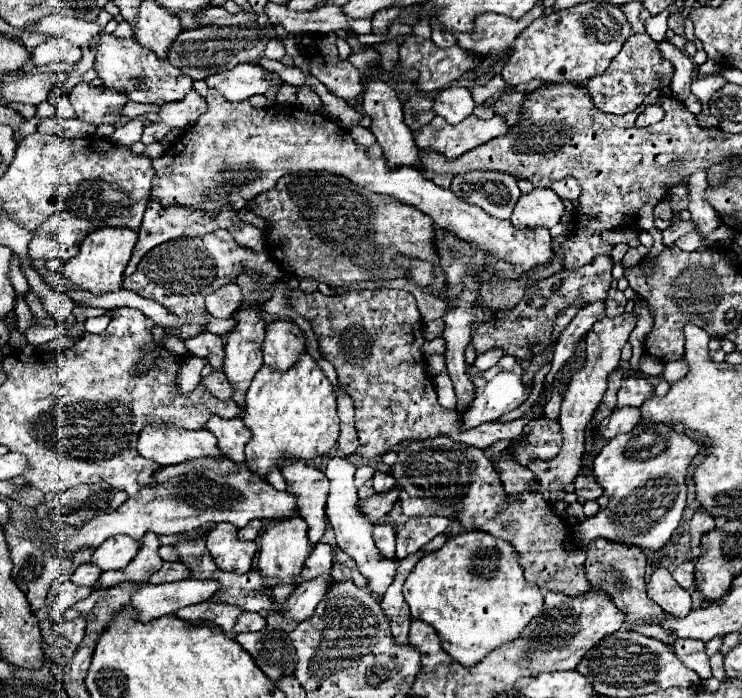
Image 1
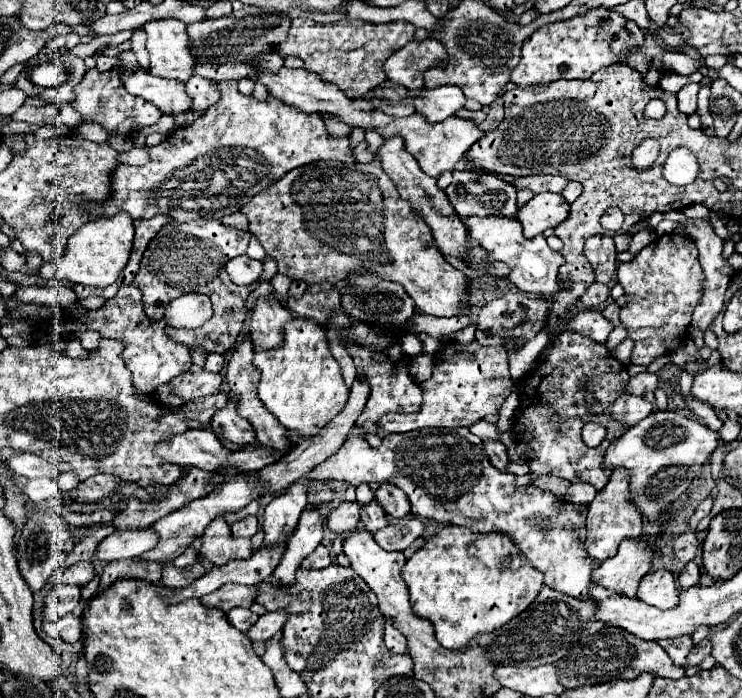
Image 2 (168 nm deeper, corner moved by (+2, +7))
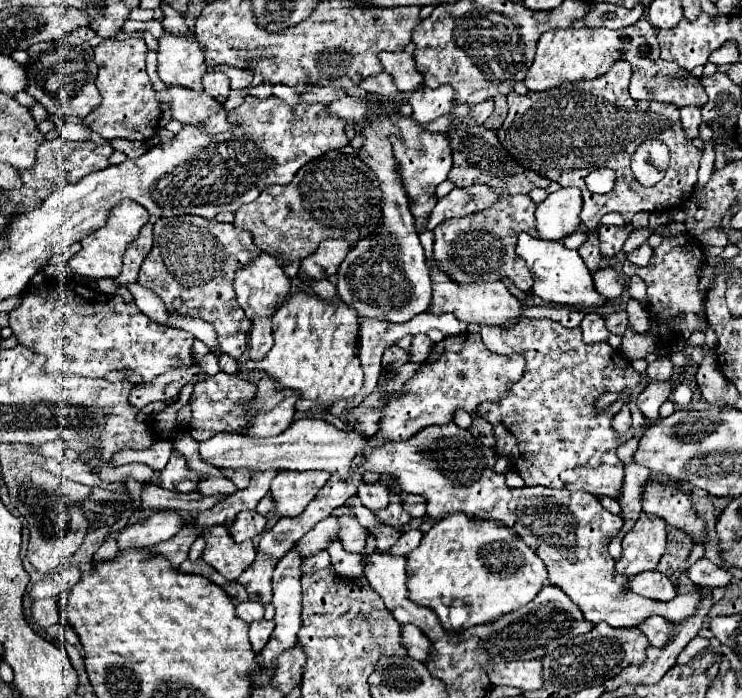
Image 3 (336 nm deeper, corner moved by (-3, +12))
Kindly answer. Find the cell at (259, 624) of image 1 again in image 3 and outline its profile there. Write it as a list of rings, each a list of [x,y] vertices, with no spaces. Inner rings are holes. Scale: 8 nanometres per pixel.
[[[240,602],[236,606],[236,616],[242,618],[244,622],[256,622],[256,620],[262,620],[264,618],[264,606],[258,604],[258,602]]]

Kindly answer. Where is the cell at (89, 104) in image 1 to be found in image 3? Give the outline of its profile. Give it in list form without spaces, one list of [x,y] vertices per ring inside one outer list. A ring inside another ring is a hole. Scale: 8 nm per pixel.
[[[144,38],[104,40],[94,48],[94,60],[100,68],[96,86],[102,94],[102,104],[86,116],[86,124],[90,124],[90,128],[104,140],[148,140],[158,132],[160,104],[146,74],[146,52]]]

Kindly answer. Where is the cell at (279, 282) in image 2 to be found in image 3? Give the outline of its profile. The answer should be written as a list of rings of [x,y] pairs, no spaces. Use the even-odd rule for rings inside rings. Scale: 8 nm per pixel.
[[[324,240],[314,254],[302,260],[300,270],[304,276],[300,278],[302,282],[306,280],[322,280],[338,272],[338,266],[344,262],[348,256],[352,244],[348,240]]]

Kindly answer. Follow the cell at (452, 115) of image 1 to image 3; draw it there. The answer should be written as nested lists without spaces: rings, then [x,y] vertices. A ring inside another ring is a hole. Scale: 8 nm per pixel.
[[[422,86],[422,88],[414,90],[408,100],[412,106],[412,118],[418,124],[436,120],[450,112],[452,98],[454,98],[454,90],[450,90],[450,86],[442,86],[436,90]]]

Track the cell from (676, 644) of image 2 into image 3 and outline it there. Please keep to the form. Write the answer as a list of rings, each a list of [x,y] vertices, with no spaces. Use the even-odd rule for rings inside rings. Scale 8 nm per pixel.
[[[662,616],[646,618],[642,624],[638,624],[638,628],[644,632],[644,636],[652,646],[664,646],[668,634],[672,632],[672,624],[662,620]]]

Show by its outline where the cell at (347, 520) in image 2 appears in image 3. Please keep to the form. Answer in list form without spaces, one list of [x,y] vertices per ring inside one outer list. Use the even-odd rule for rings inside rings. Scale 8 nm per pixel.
[[[328,516],[326,520],[318,522],[306,536],[302,536],[302,540],[298,540],[296,550],[300,552],[302,558],[310,558],[328,546],[328,536],[332,536],[332,534],[338,534],[336,516]]]

